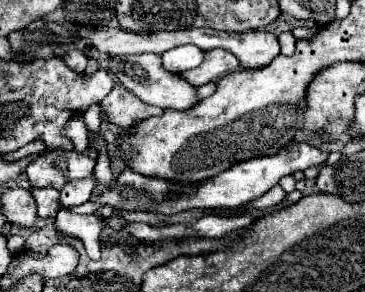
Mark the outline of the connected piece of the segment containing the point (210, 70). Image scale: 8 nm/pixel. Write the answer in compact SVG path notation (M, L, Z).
M214 48L214 50L206 52L206 58L198 68L186 70L182 74L194 86L202 86L202 84L206 84L210 80L218 80L218 78L222 78L222 76L226 76L230 72L240 70L240 68L242 66L240 66L240 60L236 56L232 56L228 50Z

